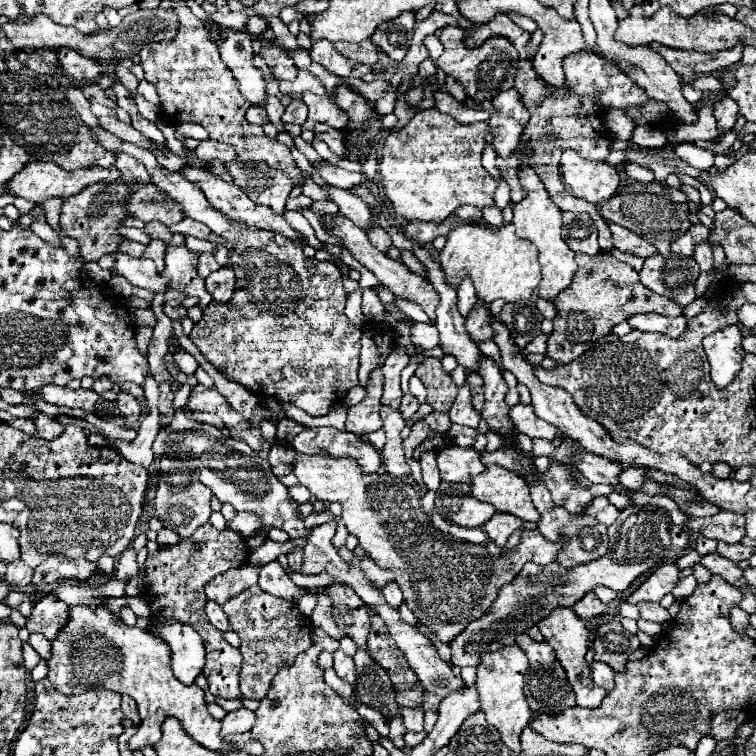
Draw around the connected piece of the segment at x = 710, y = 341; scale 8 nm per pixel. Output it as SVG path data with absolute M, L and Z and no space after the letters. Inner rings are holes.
M727 326L719 332L705 336L703 350L711 364L711 380L719 390L731 384L741 370L743 362L743 334L739 326Z

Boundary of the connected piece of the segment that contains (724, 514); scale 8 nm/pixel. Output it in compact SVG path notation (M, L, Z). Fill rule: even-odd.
M721 510L719 514L705 518L687 516L685 528L699 532L707 538L723 540L727 544L737 544L745 536L745 516L731 510Z

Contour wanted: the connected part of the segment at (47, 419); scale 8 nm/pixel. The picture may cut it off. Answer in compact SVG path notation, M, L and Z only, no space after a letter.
M43 412L35 414L31 420L35 422L37 436L41 436L41 438L51 440L51 438L57 438L57 436L63 432L63 426L61 426L61 424L57 424L53 416L47 416L47 414L43 414Z

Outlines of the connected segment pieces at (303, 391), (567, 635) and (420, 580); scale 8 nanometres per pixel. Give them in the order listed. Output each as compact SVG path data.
M95 126L89 130L91 138L103 146L109 152L125 152L133 158L137 158L149 172L153 184L173 198L175 204L181 206L183 214L187 218L193 218L197 222L203 222L209 226L209 230L227 242L233 244L231 248L231 268L237 276L237 288L229 302L219 302L217 306L207 306L203 310L203 318L193 326L193 332L189 334L191 342L201 350L201 354L211 362L215 368L223 368L223 376L227 380L239 382L247 390L251 390L259 398L277 398L281 402L289 402L301 410L305 410L311 416L325 416L335 404L341 404L347 392L359 384L357 380L357 368L359 368L359 338L361 332L355 324L349 322L345 316L345 302L347 294L343 288L341 270L337 264L327 260L315 260L307 258L303 254L303 242L301 240L289 240L275 232L265 232L253 226L247 226L243 222L233 222L221 212L217 212L211 204L207 204L205 194L193 186L189 180L185 180L179 172L169 172L167 168L161 168L157 164L157 158L147 148L135 146L131 142L117 140L117 136L105 132L103 128Z
M553 608L551 614L545 616L539 622L539 628L541 628L541 634L543 634L545 642L551 644L551 648L557 654L557 660L561 662L561 666L567 672L567 680L569 680L569 684L571 684L571 688L573 688L573 692L577 696L577 706L581 706L581 708L597 708L603 702L603 698L607 696L607 692L593 684L591 668L585 662L585 652L587 652L587 646L589 646L589 630L585 628L583 620L571 608Z
M295 452L293 462L293 474L299 478L303 486L321 502L339 502L343 506L343 522L349 530L349 534L357 536L359 546L381 566L393 572L395 582L399 584L405 604L409 610L417 616L419 624L427 624L439 640L449 642L465 624L481 618L489 604L497 598L497 592L501 586L513 582L513 578L521 572L523 564L533 560L537 564L549 564L557 560L557 554L563 546L561 540L547 540L539 530L523 532L519 546L511 550L509 556L493 558L483 544L471 544L465 540L455 540L451 536L441 534L431 526L429 516L421 510L419 502L419 490L415 492L411 478L395 478L391 474L363 474L357 466L355 458L333 458L327 452L321 454L301 454Z

